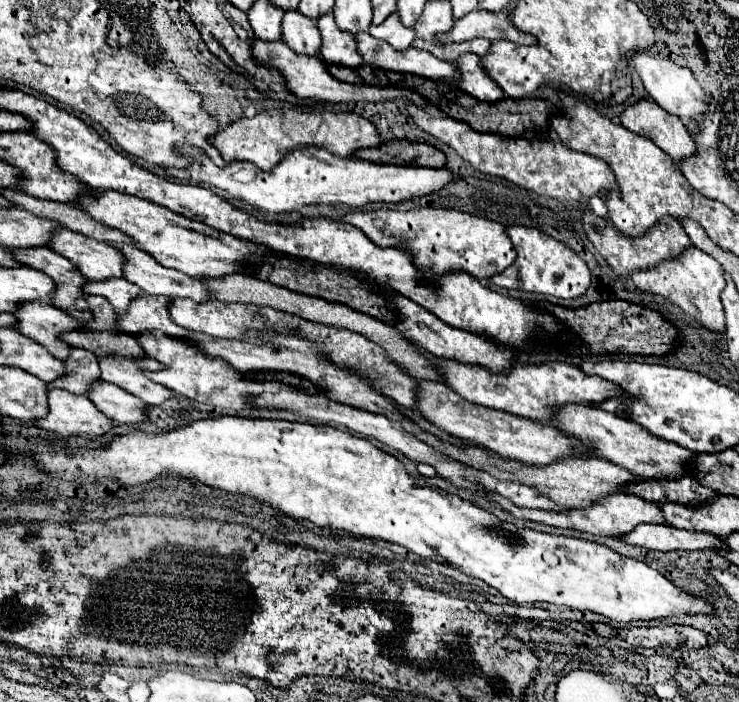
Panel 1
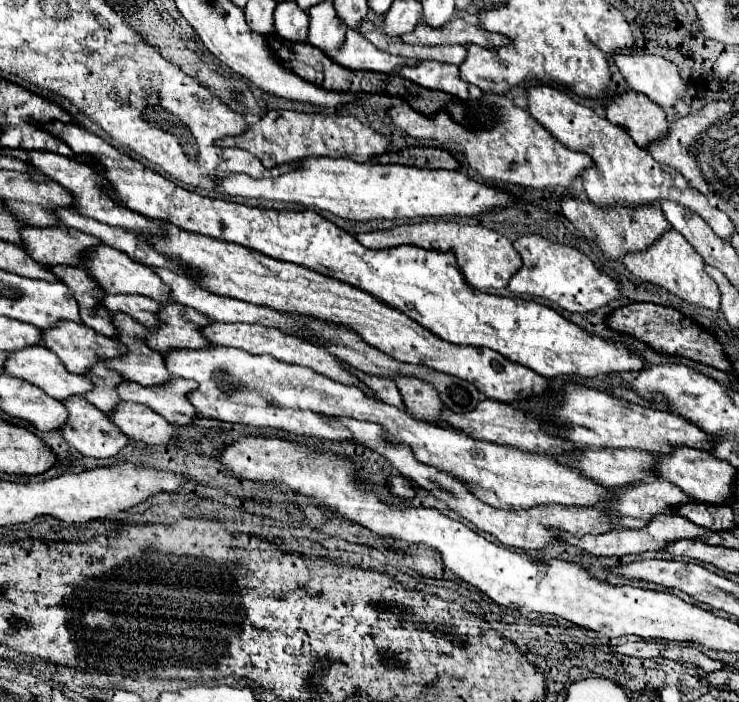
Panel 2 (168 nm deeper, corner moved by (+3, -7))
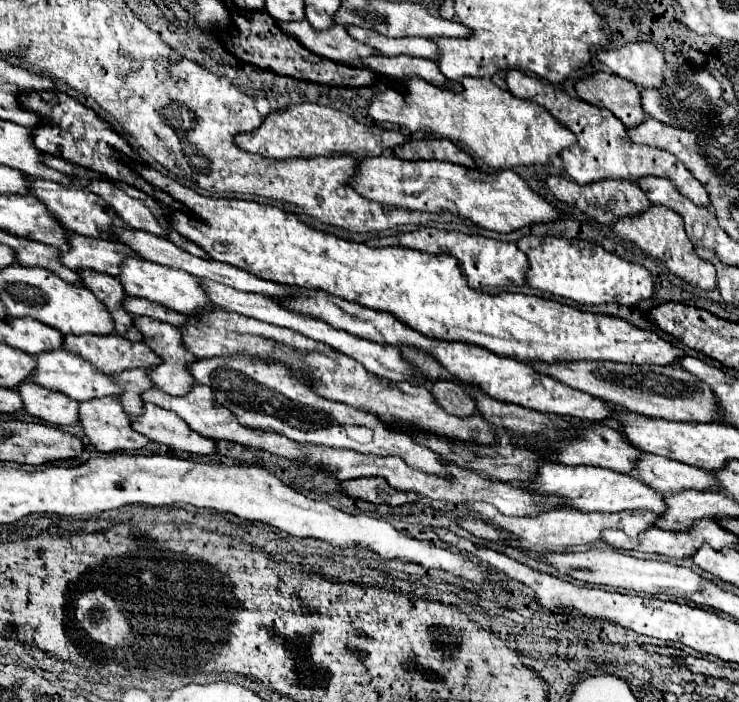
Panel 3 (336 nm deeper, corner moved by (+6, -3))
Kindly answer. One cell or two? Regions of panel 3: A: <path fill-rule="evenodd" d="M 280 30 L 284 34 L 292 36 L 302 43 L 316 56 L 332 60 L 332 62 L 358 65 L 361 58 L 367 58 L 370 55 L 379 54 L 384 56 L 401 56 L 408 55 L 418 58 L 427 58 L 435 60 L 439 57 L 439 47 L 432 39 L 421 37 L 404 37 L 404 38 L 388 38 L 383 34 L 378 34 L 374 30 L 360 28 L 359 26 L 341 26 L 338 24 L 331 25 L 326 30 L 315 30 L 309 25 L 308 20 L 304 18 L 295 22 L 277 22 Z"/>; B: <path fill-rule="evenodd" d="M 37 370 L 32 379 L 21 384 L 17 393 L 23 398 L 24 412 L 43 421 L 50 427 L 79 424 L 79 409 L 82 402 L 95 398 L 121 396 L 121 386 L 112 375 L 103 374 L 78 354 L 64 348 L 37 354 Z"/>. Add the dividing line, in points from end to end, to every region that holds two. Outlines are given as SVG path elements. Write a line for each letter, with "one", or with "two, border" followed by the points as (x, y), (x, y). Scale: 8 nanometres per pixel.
A: two, border (345, 26), (345, 30), (352, 37), (369, 45), (379, 53)
B: two, border (30, 380), (49, 389), (63, 392), (81, 402)

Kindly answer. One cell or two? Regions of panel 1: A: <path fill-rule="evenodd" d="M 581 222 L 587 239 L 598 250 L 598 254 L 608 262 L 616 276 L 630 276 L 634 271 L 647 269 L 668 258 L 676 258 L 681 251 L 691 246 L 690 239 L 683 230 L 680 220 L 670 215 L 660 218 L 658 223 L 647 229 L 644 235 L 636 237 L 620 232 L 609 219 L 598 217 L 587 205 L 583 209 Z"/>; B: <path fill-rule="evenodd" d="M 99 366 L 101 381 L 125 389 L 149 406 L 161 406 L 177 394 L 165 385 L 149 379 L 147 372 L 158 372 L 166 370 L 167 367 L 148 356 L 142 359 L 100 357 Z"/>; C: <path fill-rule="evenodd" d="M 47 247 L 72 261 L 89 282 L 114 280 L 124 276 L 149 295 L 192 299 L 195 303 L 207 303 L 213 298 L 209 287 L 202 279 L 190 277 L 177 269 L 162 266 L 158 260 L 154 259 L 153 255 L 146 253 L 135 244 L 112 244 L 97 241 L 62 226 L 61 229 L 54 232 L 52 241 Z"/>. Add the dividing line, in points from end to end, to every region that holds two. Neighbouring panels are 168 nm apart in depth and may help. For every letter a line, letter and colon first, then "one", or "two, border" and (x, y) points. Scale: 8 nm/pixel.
A: one
B: one
C: two, border (115, 244), (124, 256), (123, 275)

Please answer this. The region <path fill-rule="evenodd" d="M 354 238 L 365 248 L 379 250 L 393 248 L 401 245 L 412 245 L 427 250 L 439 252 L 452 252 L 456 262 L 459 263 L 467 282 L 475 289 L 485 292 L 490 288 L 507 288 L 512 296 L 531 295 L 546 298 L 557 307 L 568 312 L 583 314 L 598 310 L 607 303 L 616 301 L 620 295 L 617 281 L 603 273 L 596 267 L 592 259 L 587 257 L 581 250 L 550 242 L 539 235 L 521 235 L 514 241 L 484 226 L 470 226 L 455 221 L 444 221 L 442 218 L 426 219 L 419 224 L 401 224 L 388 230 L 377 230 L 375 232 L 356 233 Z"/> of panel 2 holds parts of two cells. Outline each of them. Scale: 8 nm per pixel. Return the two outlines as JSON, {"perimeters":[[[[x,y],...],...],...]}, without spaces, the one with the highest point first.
{"perimeters":[[[[442,218],[426,219],[419,224],[401,224],[388,230],[356,233],[354,238],[365,248],[379,250],[401,245],[412,245],[427,250],[452,252],[467,282],[485,292],[490,288],[506,288],[511,276],[521,268],[521,256],[513,248],[512,240],[484,226],[470,226]]],[[[521,235],[512,244],[522,260],[521,268],[511,276],[506,286],[512,296],[546,298],[562,310],[583,314],[616,301],[620,295],[617,281],[596,267],[581,250],[550,242],[539,235]]]]}

